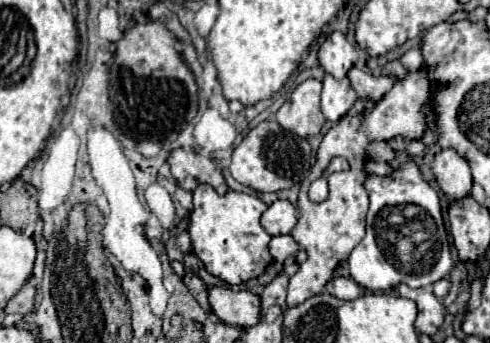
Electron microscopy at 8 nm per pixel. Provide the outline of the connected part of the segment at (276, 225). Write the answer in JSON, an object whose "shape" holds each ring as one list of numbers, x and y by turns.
{"shape":[[289,200,273,202,261,216,261,226,271,234,289,234,297,224,297,210]]}

